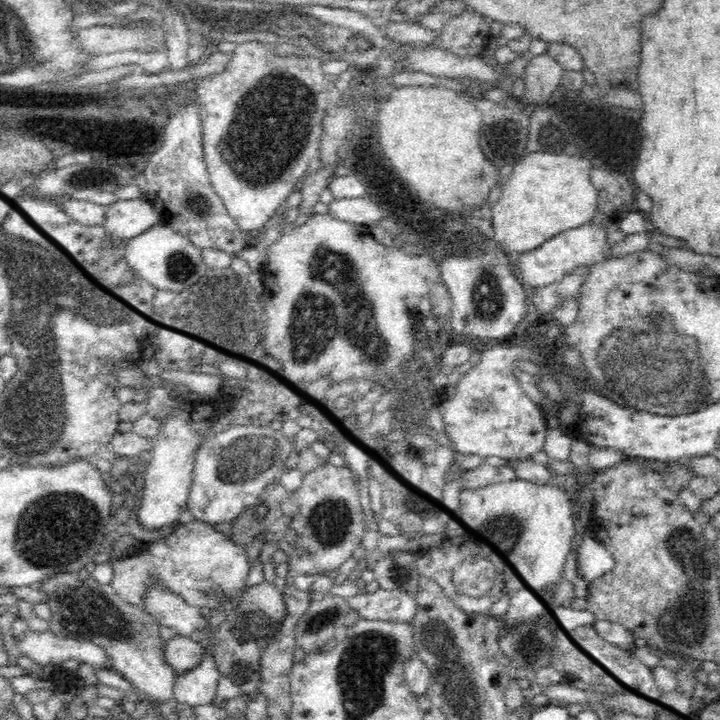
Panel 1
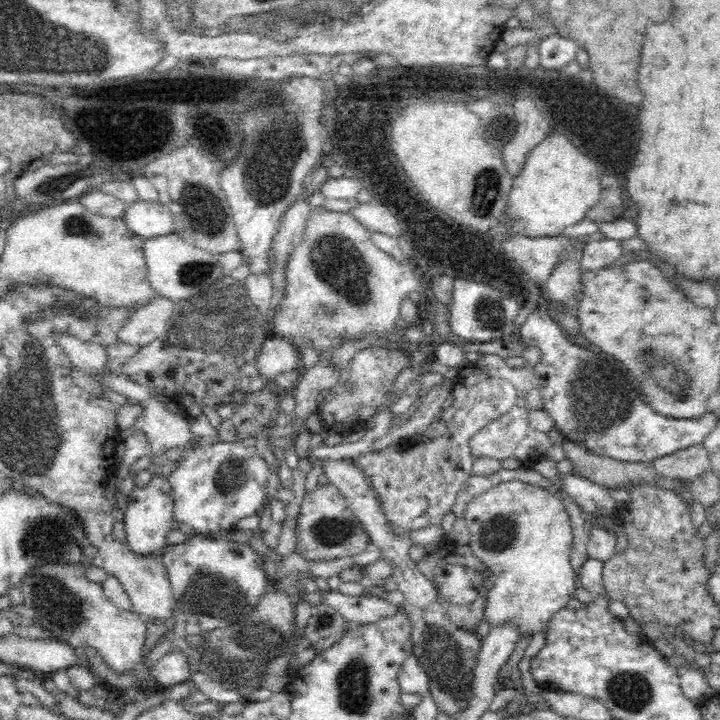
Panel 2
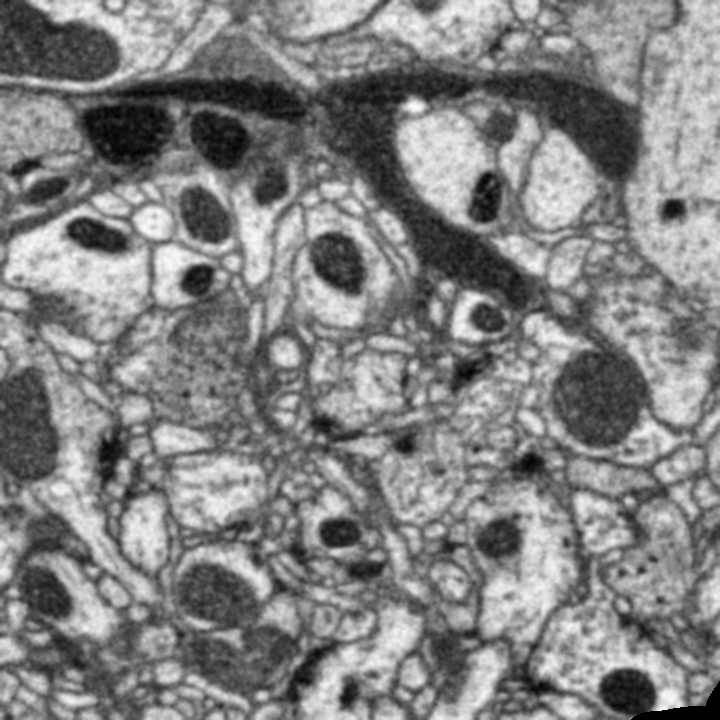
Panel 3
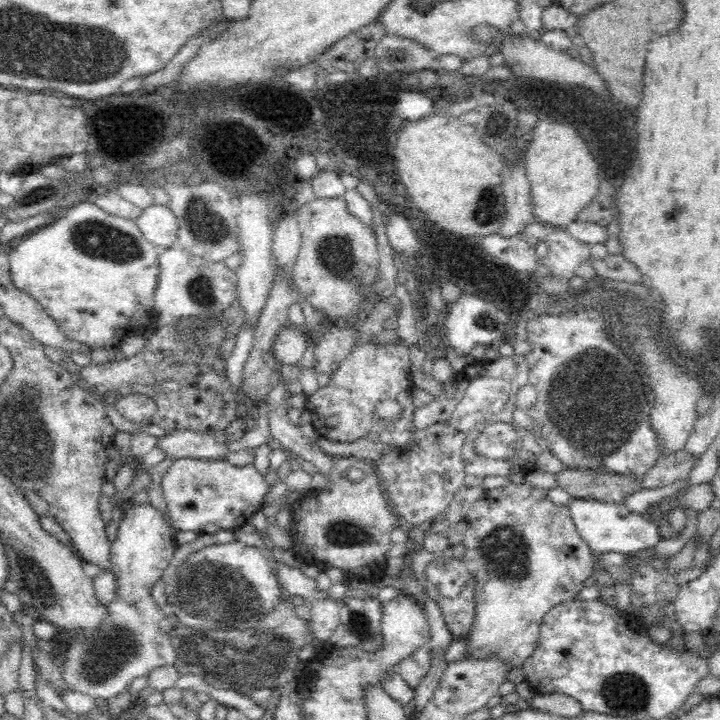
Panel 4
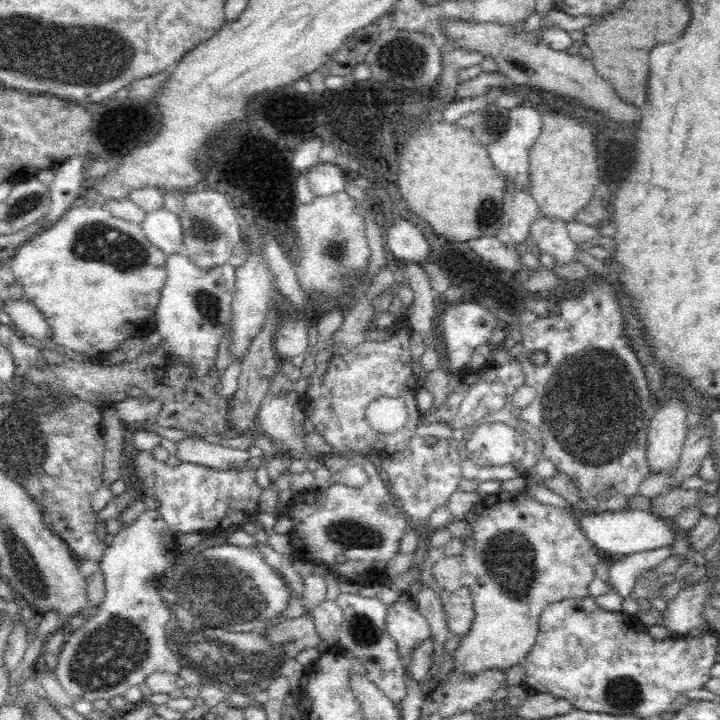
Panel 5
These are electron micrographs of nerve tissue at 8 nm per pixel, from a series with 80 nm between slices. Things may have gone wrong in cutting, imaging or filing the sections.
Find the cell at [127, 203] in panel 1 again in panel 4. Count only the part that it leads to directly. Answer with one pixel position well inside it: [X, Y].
[157, 224]

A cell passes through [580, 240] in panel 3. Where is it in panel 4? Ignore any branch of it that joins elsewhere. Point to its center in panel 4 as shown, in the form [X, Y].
[566, 254]

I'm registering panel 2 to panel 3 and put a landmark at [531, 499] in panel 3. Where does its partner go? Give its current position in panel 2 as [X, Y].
[531, 499]

